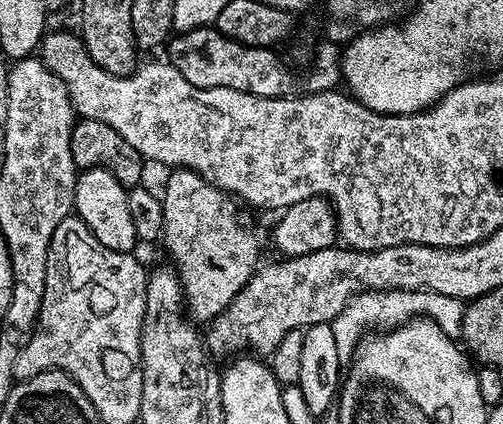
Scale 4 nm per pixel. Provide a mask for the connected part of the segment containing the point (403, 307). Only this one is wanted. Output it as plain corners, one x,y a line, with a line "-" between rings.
380,289
368,293
357,293
352,300
330,322
332,335
336,335
336,351
344,363
354,357
354,348
367,333
378,330
395,329
405,321
426,318
436,322
440,331
449,337
458,339
462,335
462,320
466,314
466,305
452,295
429,293
426,289

